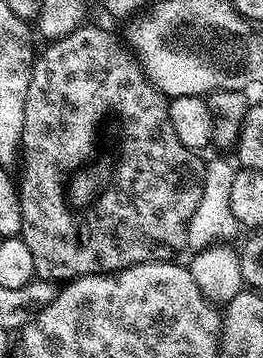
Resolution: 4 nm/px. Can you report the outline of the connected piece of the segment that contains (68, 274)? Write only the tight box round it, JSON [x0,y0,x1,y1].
[21,23,205,283]

